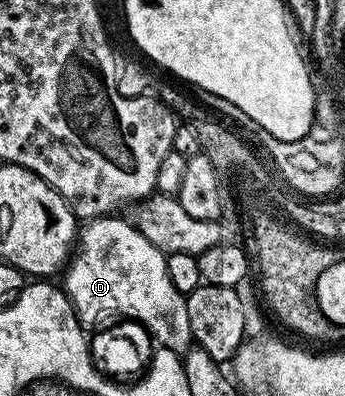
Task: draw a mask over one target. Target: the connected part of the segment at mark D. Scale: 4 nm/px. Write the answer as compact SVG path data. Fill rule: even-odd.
M121 216L88 219L80 227L75 253L63 270L63 289L82 327L96 327L96 322L104 314L121 314L117 316L130 322L140 322L149 331L154 343L174 350L176 354L184 355L193 342L191 320L187 320L185 295L177 291L175 284L171 284L171 276L167 276L165 260L166 255L162 254L159 248L155 248L155 245L137 230L132 221L124 222Z

